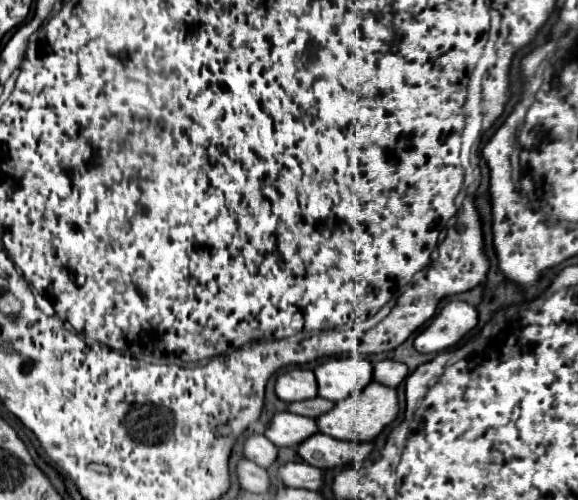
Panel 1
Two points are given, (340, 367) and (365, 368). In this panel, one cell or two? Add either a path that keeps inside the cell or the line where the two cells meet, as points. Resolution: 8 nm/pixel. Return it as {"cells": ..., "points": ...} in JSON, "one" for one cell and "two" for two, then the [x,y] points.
{"cells":"one","points":[[353,369]]}

